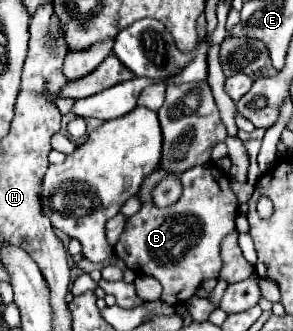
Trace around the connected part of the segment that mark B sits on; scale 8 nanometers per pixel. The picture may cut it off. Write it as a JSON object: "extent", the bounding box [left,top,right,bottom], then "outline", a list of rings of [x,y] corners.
{"extent":[116,164,238,306],"outline":[[[212,164],[210,166],[194,166],[182,174],[178,174],[182,182],[182,196],[168,208],[158,208],[152,200],[154,188],[168,176],[166,170],[154,172],[146,184],[142,184],[142,192],[138,198],[142,200],[142,210],[128,218],[128,224],[118,240],[124,248],[124,254],[116,254],[124,260],[124,264],[138,272],[148,274],[160,280],[164,286],[162,302],[176,306],[194,296],[196,288],[206,278],[218,278],[222,260],[220,260],[220,240],[236,228],[234,220],[238,214],[238,200],[228,186],[226,174]]]}

